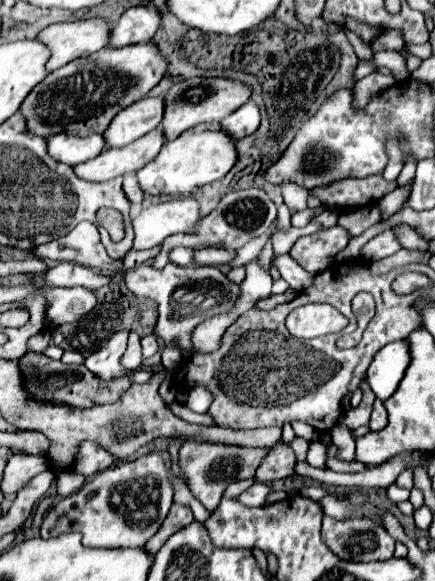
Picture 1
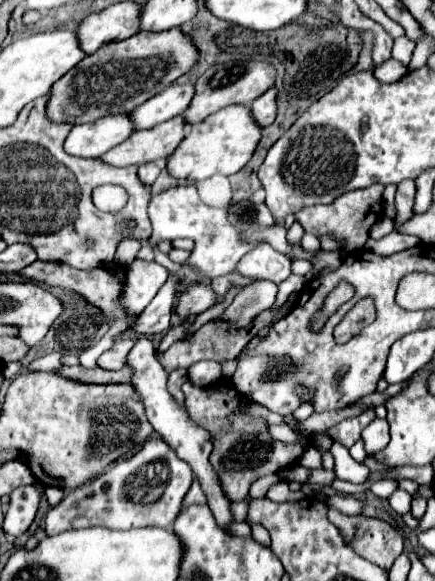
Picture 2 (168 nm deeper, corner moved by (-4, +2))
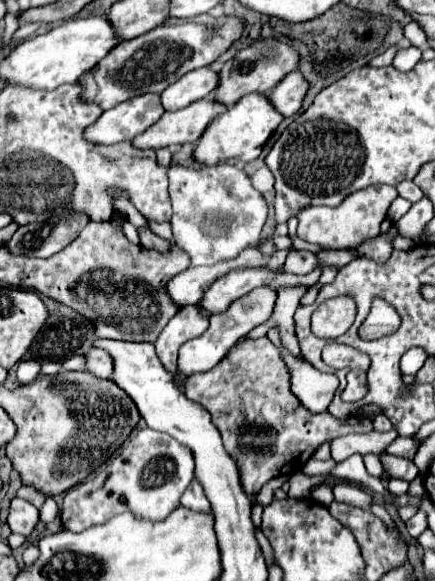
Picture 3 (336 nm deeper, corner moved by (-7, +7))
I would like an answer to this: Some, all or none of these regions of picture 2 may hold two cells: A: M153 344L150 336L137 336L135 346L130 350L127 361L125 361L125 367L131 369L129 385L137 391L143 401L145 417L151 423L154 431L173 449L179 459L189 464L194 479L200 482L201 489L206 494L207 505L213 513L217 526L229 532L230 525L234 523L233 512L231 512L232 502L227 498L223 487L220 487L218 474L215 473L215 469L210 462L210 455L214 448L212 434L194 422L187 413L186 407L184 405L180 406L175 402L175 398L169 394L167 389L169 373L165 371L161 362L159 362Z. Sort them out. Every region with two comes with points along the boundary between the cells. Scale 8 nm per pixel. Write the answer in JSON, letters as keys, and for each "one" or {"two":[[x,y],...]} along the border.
{"A":"one"}

